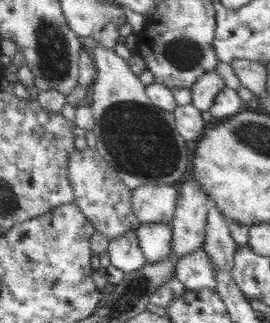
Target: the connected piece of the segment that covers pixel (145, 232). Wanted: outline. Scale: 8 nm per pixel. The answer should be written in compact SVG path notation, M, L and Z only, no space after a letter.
M142 223L137 229L139 243L149 264L170 259L173 230L166 223Z

